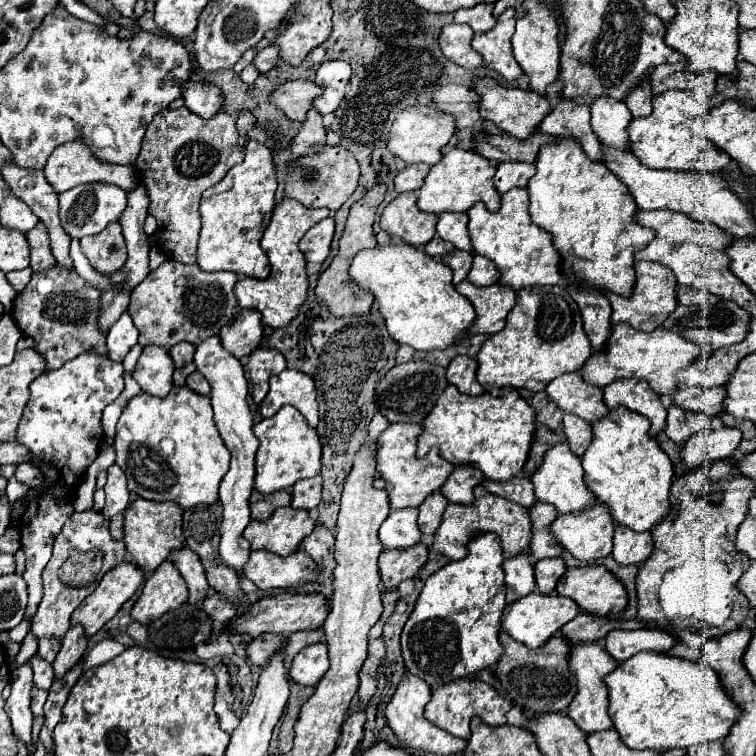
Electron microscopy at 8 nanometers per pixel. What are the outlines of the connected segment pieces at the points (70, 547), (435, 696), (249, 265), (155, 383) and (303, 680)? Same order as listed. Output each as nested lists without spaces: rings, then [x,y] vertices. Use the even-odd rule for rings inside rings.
[[[88,510],[72,514],[72,518],[64,524],[62,534],[56,536],[52,558],[44,568],[44,596],[36,616],[32,618],[32,634],[36,638],[48,636],[62,642],[66,630],[70,628],[72,612],[84,602],[88,594],[92,594],[92,590],[96,590],[104,572],[104,564],[116,566],[124,560],[124,554],[124,542],[112,540],[108,534],[108,520],[104,520],[100,512]]]
[[[460,678],[460,680],[452,680],[444,686],[438,686],[432,692],[430,702],[426,704],[426,718],[436,724],[438,728],[450,732],[452,736],[470,738],[470,718],[472,716],[480,716],[488,726],[502,726],[506,724],[506,712],[512,708],[512,702],[508,698],[502,698],[492,686],[480,682],[480,680],[468,680],[468,678]]]
[[[250,140],[244,150],[244,162],[234,166],[222,182],[208,188],[202,194],[200,200],[200,216],[202,216],[202,230],[198,240],[198,266],[206,272],[220,272],[230,270],[240,276],[254,276],[254,278],[266,278],[270,274],[270,262],[268,256],[260,248],[260,238],[264,228],[270,222],[272,208],[276,204],[274,192],[278,188],[278,176],[276,166],[272,160],[272,150],[266,144],[260,144],[256,140]]]
[[[146,346],[142,350],[142,356],[138,358],[132,376],[144,392],[148,392],[150,396],[164,398],[174,386],[172,372],[174,372],[174,362],[168,350],[164,350],[162,346]]]
[[[316,642],[306,648],[302,648],[290,666],[290,678],[298,684],[304,686],[316,686],[320,678],[328,670],[328,654],[326,654],[326,644]]]

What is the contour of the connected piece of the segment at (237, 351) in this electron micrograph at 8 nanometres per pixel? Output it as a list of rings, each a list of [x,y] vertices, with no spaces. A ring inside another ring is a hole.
[[[240,310],[234,314],[232,322],[220,330],[222,346],[236,358],[248,356],[254,346],[262,342],[262,322],[256,310]]]

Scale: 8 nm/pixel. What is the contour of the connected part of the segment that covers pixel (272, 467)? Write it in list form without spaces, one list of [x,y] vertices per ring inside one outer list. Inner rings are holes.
[[[282,406],[272,418],[264,418],[254,424],[254,434],[260,442],[256,452],[256,478],[254,488],[262,494],[292,488],[296,480],[312,478],[320,472],[320,438],[314,428],[308,426],[304,416],[294,406]]]

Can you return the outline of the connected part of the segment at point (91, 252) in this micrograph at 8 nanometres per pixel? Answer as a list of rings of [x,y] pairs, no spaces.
[[[118,222],[108,224],[96,236],[84,236],[80,244],[90,264],[106,276],[120,270],[126,262],[126,242],[122,236],[122,226]]]

